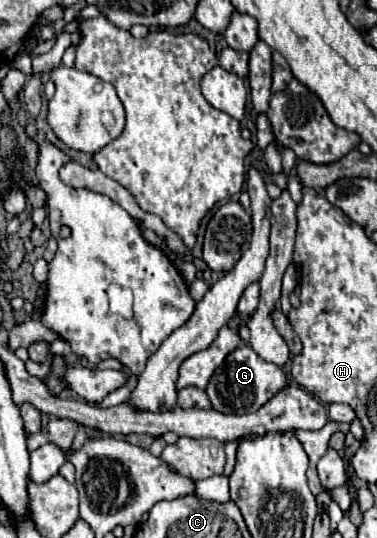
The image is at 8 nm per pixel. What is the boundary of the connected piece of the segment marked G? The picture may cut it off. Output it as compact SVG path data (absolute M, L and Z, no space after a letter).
M240 344L232 354L226 356L224 364L214 372L206 394L212 402L212 408L222 414L248 414L260 410L260 406L274 398L284 386L286 374L280 366L262 360L250 346Z

